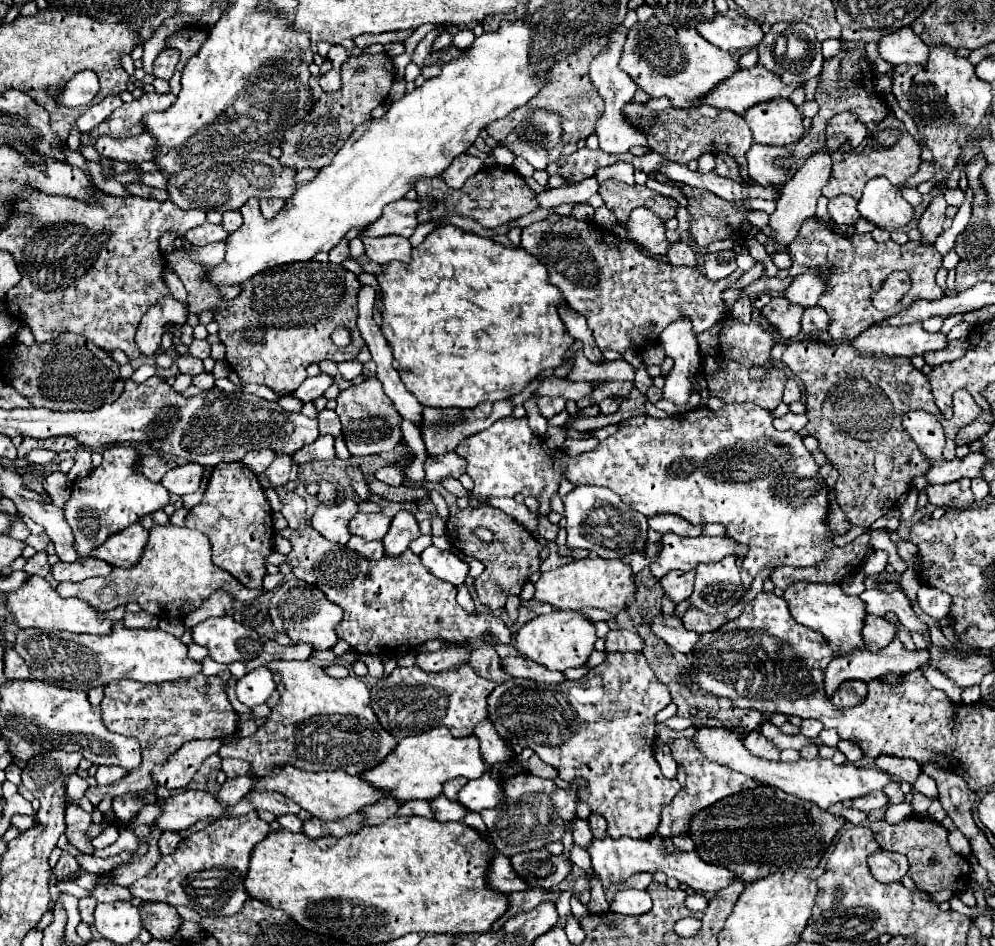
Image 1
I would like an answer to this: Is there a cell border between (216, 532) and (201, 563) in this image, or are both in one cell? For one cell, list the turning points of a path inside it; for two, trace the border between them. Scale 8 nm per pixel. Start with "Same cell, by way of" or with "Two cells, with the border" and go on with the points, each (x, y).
Two cells, with the border (183, 526), (202, 532), (208, 537), (211, 543), (211, 558), (214, 565), (236, 577), (242, 585), (249, 587), (251, 590), (263, 589)

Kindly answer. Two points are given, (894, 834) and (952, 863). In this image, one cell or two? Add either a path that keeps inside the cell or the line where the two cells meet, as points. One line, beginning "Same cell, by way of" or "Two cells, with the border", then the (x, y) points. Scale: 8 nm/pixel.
Same cell, by way of (925, 841)

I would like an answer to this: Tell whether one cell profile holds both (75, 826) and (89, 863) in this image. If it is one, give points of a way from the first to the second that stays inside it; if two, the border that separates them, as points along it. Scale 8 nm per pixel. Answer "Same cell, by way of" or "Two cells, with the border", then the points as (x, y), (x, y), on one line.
Two cells, with the border (65, 834), (68, 838), (68, 841), (76, 849), (79, 849), (82, 853), (93, 855)

